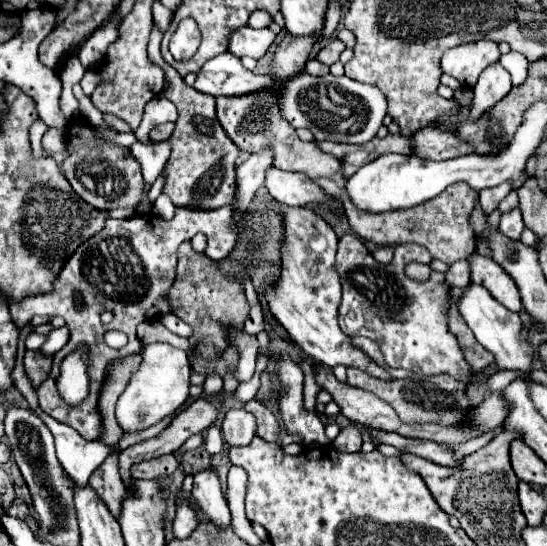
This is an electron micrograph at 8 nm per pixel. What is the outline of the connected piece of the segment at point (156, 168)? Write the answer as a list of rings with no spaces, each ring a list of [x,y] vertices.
[[[135,142],[131,146],[131,154],[139,162],[139,166],[143,170],[145,182],[149,186],[153,186],[153,182],[159,178],[165,162],[169,158],[169,144],[167,142],[161,142],[161,144],[141,144],[141,142]]]

